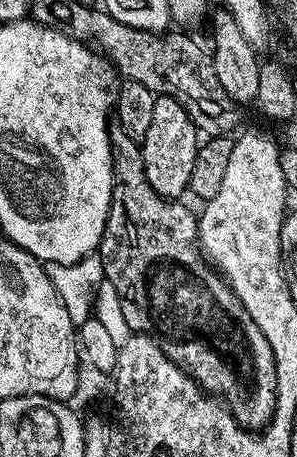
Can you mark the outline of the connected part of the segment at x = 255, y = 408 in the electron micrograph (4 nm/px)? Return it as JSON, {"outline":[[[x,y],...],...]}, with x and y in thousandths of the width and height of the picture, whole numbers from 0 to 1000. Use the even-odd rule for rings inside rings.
{"outline":[[[394,263],[374,265],[367,280],[370,315],[384,322],[384,409],[377,411],[377,446],[364,464],[364,481],[357,484],[357,497],[343,510],[343,523],[337,525],[323,554],[350,578],[350,595],[357,597],[354,615],[370,617],[380,630],[391,630],[391,641],[404,652],[407,681],[418,687],[421,700],[431,705],[431,718],[444,726],[515,733],[539,751],[545,768],[552,768],[593,799],[613,803],[697,862],[710,867],[744,864],[761,886],[774,891],[778,902],[788,906],[788,917],[795,917],[825,941],[845,945],[879,945],[892,941],[896,934],[919,923],[923,895],[929,893],[929,794],[916,779],[916,753],[902,753],[902,744],[889,735],[889,726],[875,726],[862,700],[848,700],[848,691],[835,691],[822,665],[808,665],[808,656],[788,643],[788,632],[764,621],[761,611],[734,597],[731,589],[710,586],[700,580],[697,567],[687,562],[670,538],[670,470],[657,466],[657,462],[650,468],[650,464],[623,451],[623,440],[542,433],[512,411],[512,403],[498,403],[498,394],[492,392],[492,370],[485,368],[485,350],[478,348],[475,317],[458,306],[444,306],[444,298],[431,298],[431,289],[418,289],[418,280],[404,280]]]}

